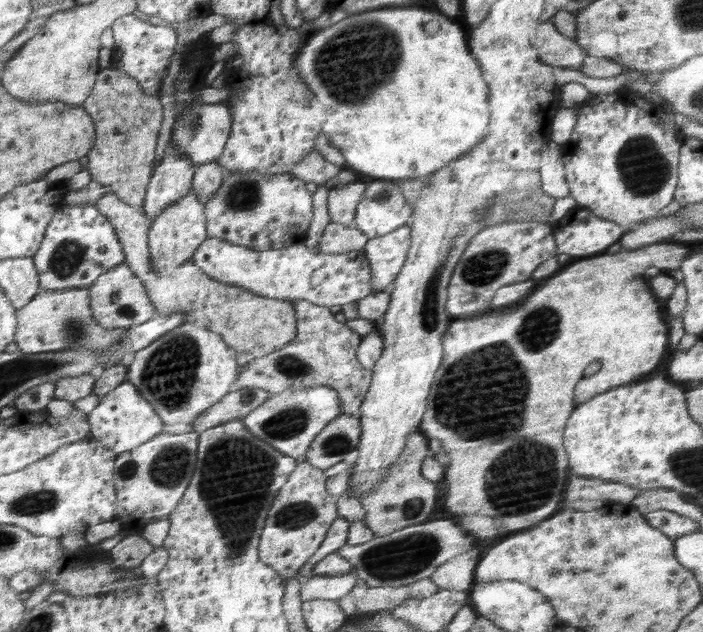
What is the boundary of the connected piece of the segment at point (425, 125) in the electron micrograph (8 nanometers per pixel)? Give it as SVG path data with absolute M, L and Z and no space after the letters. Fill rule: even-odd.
M386 8L386 10L348 16L331 26L314 30L310 32L303 50L300 50L299 58L296 58L296 72L300 72L300 76L304 78L312 92L327 109L327 120L324 122L323 132L344 155L346 167L362 172L362 174L370 174L376 179L396 182L404 179L422 180L422 178L434 175L440 170L440 167L449 166L456 162L456 159L463 158L468 151L476 148L476 143L486 139L488 131L491 130L489 85L484 82L482 70L466 46L466 38L464 38L462 28L458 26L458 22L454 24L452 20L446 18L445 14L438 14L438 11L432 12L432 10L422 10L422 8Z

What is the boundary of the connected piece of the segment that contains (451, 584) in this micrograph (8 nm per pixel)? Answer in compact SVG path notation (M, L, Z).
M477 550L458 553L456 557L443 562L430 576L439 589L470 590L475 580Z

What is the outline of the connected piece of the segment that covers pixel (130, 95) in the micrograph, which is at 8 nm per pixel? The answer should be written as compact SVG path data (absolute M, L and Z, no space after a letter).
M100 69L94 90L81 104L95 123L95 144L91 148L88 173L92 180L110 188L133 208L143 209L150 186L158 130L162 126L162 104L158 94L145 93L139 81L124 69Z

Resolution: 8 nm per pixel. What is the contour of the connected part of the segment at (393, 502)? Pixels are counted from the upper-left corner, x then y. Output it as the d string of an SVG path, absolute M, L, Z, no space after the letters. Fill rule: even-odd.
M414 431L407 439L402 455L384 475L383 482L376 489L368 491L368 495L362 495L360 502L366 510L366 525L376 537L428 521L438 498L435 482L426 480L421 473L422 463L429 455L429 439L422 432Z

